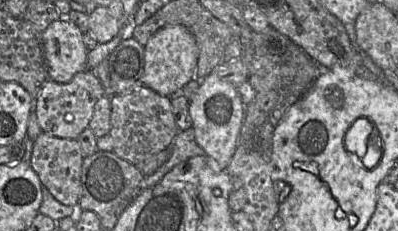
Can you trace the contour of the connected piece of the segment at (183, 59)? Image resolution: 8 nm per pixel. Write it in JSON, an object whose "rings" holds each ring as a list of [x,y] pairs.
{"rings":[[[167,25],[156,31],[144,47],[142,83],[160,95],[171,96],[196,78],[199,50],[194,35],[183,25]]]}

